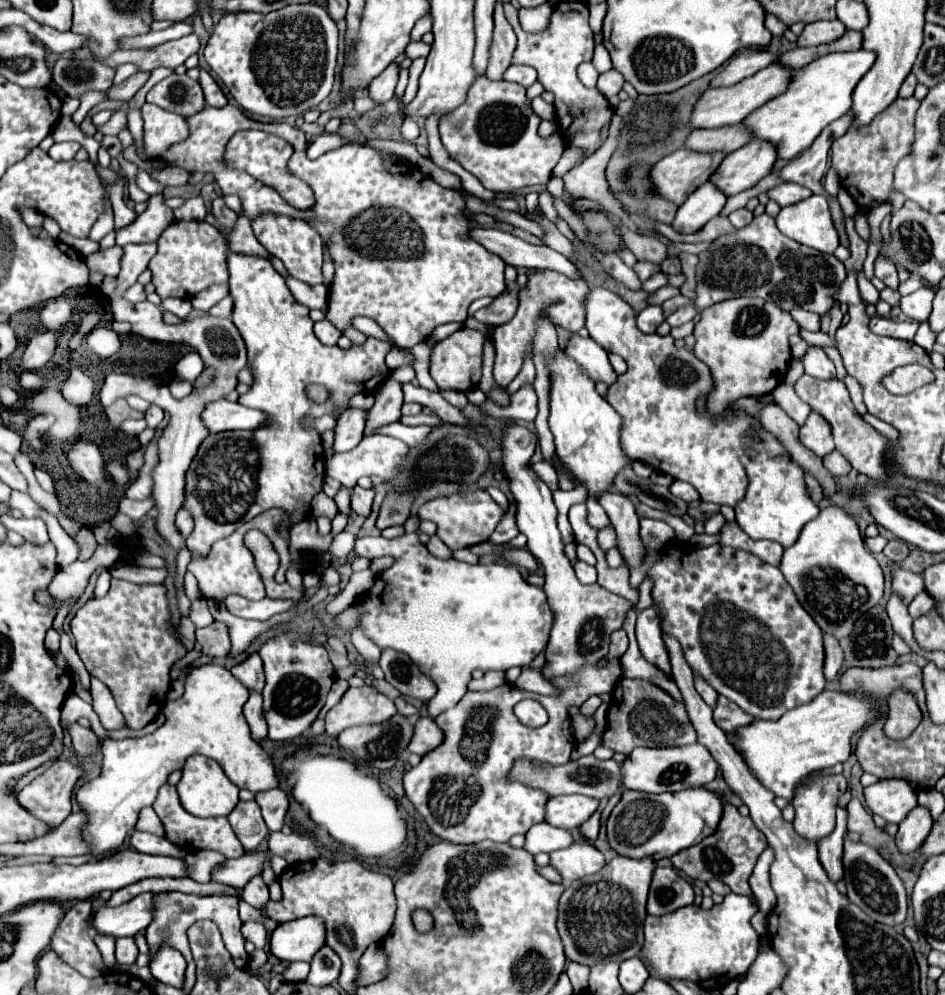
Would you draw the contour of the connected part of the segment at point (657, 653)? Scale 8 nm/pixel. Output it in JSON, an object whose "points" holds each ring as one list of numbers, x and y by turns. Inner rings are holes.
{"points":[[653,607,641,611,637,615,637,641,641,653,647,657,651,665,661,669,663,673,671,675,671,663,669,663,669,653,661,637,661,627,659,627,659,615]]}

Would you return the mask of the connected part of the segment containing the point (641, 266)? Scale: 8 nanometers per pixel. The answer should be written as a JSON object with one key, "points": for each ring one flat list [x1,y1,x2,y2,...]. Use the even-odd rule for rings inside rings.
{"points":[[637,261,633,269,635,269,635,273,639,275,641,281,645,281,645,279,649,279,651,275,655,275,655,273,661,271,659,265,653,265,653,263,647,263,647,261]]}

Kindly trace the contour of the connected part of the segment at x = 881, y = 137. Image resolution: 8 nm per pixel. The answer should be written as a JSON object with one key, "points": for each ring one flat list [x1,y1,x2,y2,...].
{"points":[[915,97,909,99,895,99,881,117,875,117,873,125,869,129,849,129,843,137,839,137,831,147,831,167,837,171,837,177,841,181,841,187,853,197,855,205,863,209,863,213,869,213,871,209,891,203,891,193,895,191,893,185,893,173,905,155,909,155,913,145,913,119,915,111,919,109,919,101]]}

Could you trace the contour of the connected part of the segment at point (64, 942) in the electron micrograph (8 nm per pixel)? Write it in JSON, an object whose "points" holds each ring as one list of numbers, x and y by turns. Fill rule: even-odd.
{"points":[[77,901,71,909,67,909,57,933,51,939,51,949,87,979,107,973,93,940,91,913,91,901]]}

